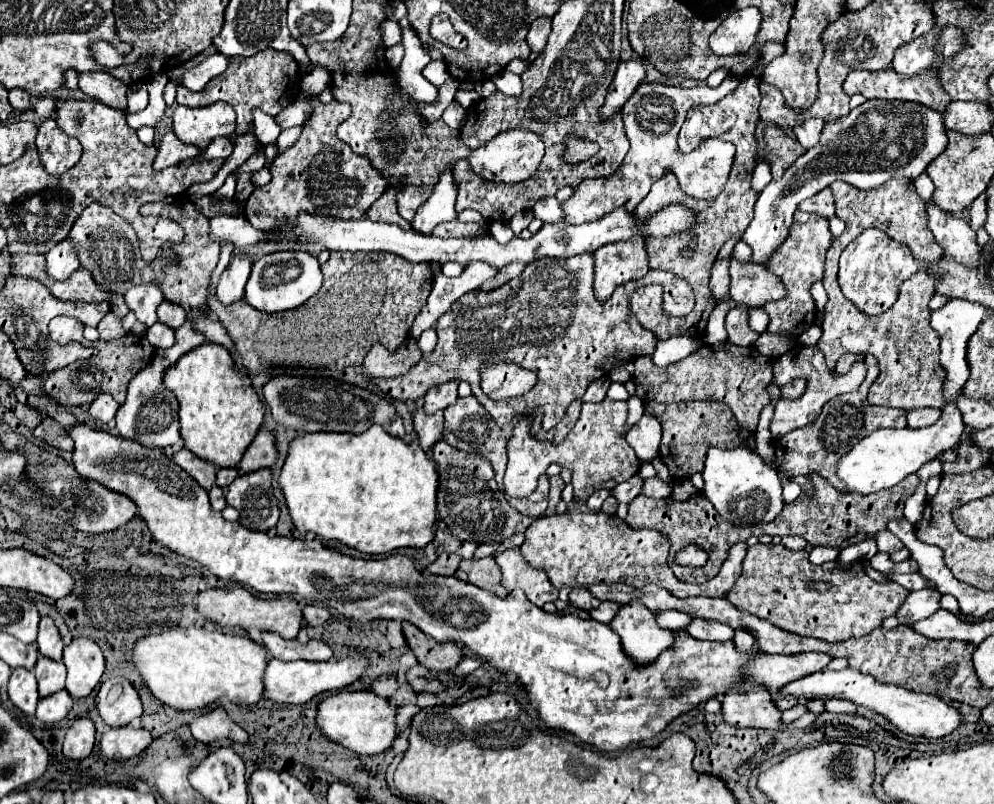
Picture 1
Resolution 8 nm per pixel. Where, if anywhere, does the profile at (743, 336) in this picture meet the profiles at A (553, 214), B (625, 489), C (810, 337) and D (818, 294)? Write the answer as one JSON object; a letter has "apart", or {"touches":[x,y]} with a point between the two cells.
{"A":"apart","B":"apart","C":"apart","D":"apart"}

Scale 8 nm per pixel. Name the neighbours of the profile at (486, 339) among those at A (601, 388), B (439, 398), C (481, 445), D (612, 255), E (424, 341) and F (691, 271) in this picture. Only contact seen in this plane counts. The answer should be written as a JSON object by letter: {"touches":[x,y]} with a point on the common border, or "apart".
{"A":{"touches":[589,384]},"B":{"touches":[439,384]},"C":{"touches":[489,412]},"D":{"touches":[593,280]},"E":{"touches":[436,342]},"F":{"touches":[662,295]}}

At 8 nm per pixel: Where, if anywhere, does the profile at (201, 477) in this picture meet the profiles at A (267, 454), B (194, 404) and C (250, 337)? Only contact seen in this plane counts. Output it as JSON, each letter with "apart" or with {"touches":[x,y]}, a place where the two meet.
{"A":"apart","B":{"touches":[200,457]},"C":"apart"}

